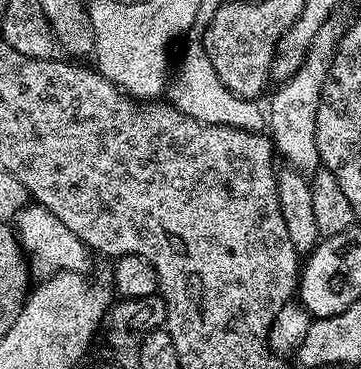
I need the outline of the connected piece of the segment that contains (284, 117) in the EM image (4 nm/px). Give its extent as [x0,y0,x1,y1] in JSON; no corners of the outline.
[267,16,343,176]

